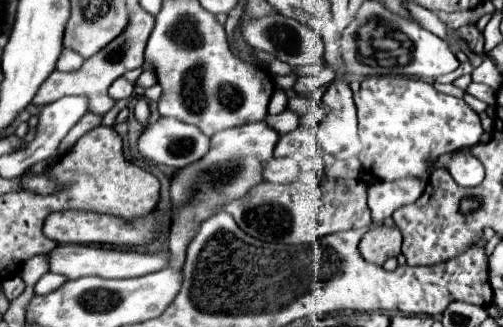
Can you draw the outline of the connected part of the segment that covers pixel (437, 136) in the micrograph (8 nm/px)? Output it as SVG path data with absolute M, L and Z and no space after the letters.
M367 76L361 82L359 92L353 94L357 106L358 138L363 148L357 158L364 172L373 174L379 180L393 182L401 178L429 178L433 162L445 152L453 152L461 146L471 146L479 142L483 134L479 114L465 102L443 92L437 92L431 82L415 80L407 76Z

